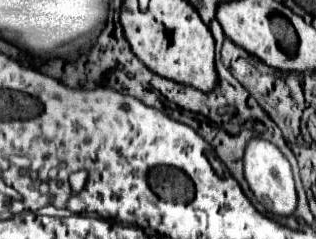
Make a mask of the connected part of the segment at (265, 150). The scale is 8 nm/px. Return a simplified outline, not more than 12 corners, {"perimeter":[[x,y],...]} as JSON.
{"perimeter":[[269,140],[245,148],[245,180],[269,212],[293,214],[291,164]]}

